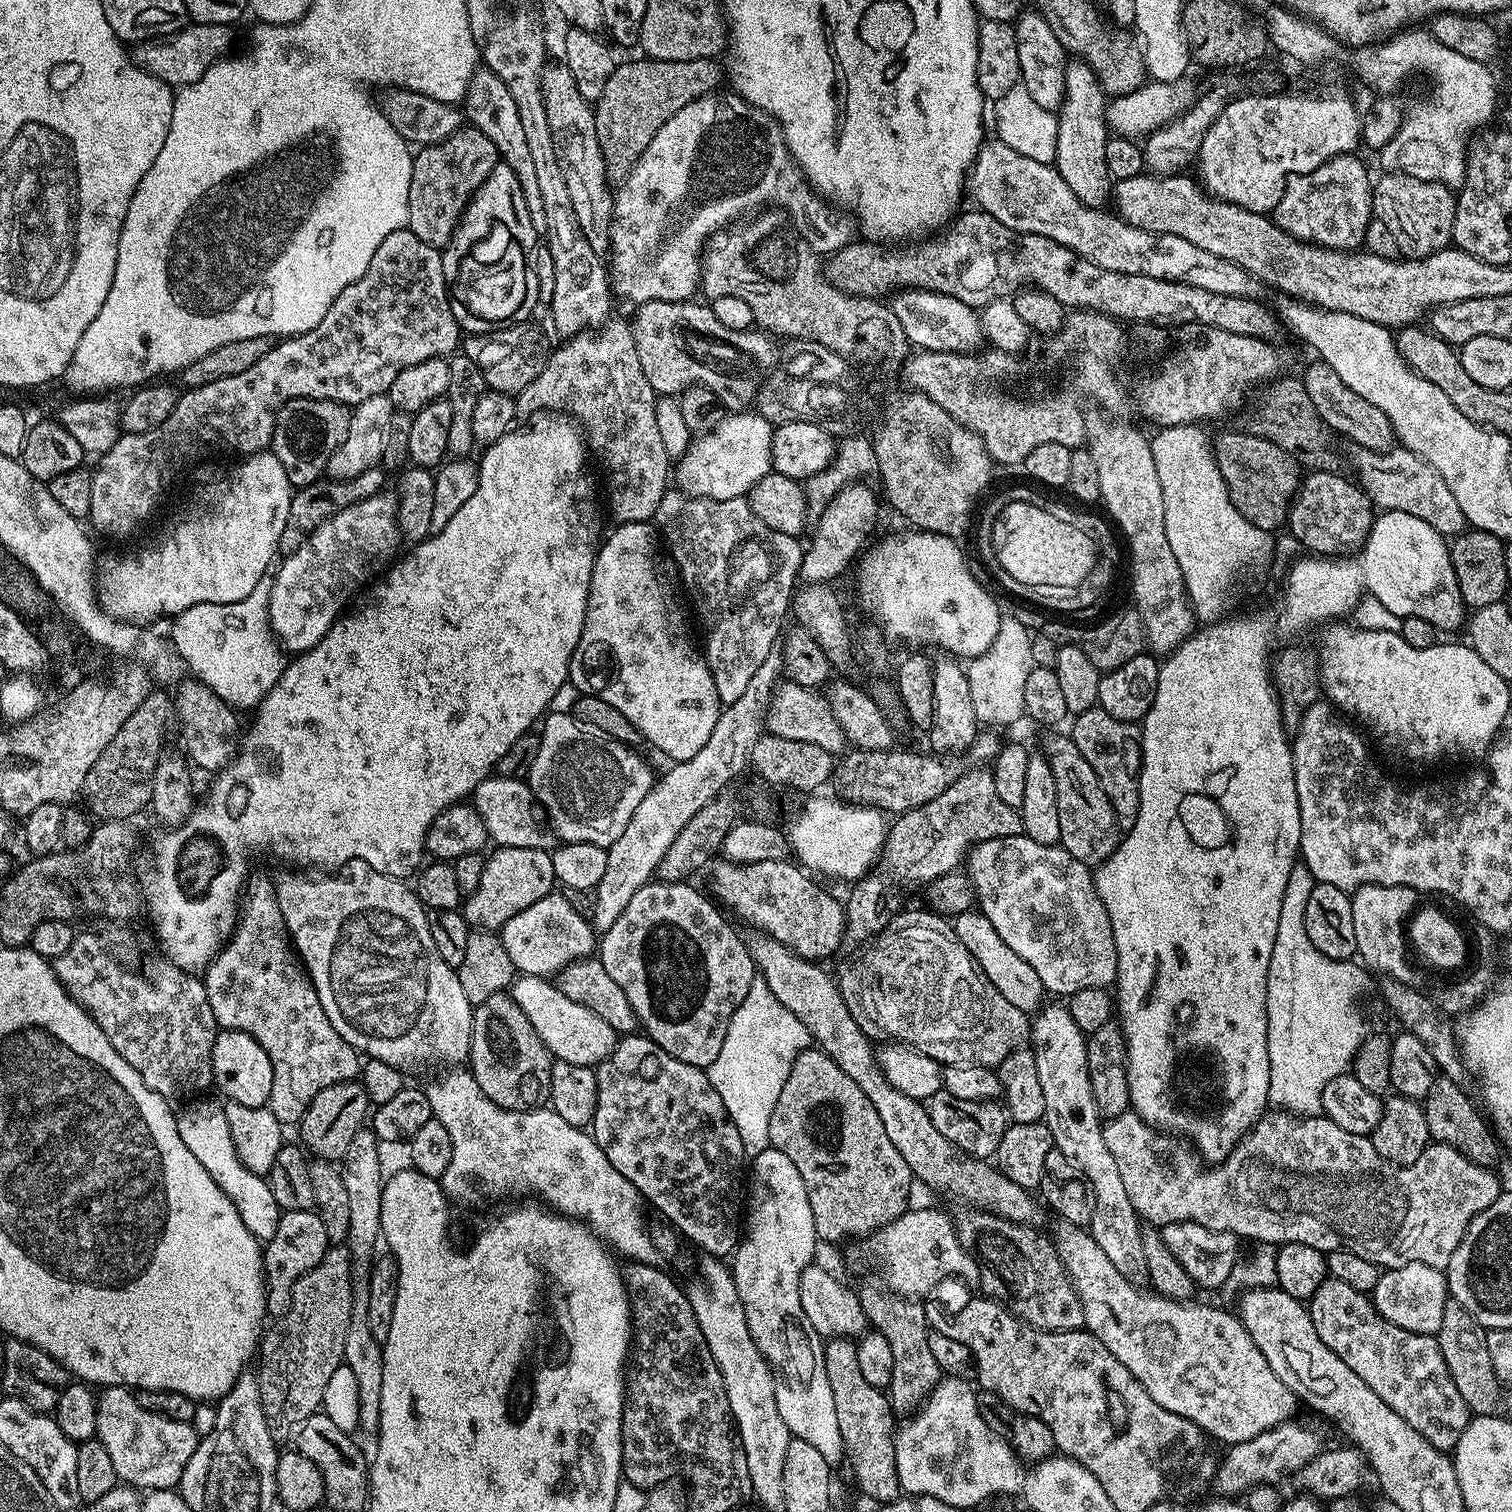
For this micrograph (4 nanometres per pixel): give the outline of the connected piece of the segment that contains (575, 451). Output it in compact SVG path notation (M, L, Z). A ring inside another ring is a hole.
M550 424L548 426L540 426L526 432L513 430L504 435L502 439L494 444L487 445L482 456L482 460L478 462L479 484L478 489L474 490L469 501L465 503L450 518L450 522L442 528L440 532L429 535L428 539L420 541L411 550L405 551L363 593L364 601L360 604L357 612L349 611L342 614L330 626L330 630L326 630L326 634L318 641L313 648L309 648L306 652L301 652L295 657L296 660L284 673L275 677L274 683L263 696L260 701L266 706L260 708L260 720L253 726L252 732L242 732L244 737L244 752L240 752L240 760L236 760L236 768L221 767L215 773L216 781L212 784L212 789L208 792L204 804L197 803L189 813L186 820L180 824L182 831L175 831L174 834L168 836L169 840L164 840L168 849L164 853L164 860L160 860L160 876L156 876L156 880L152 880L152 916L156 916L153 920L157 926L161 927L163 941L159 951L164 952L168 960L182 969L193 974L200 974L207 969L212 963L212 952L216 952L216 944L220 944L220 940L224 940L224 932L228 932L228 924L232 924L232 892L228 892L228 888L236 888L236 884L224 884L224 852L228 852L228 848L221 848L218 843L224 840L224 844L232 844L232 848L236 848L236 844L240 844L240 848L260 848L260 844L268 844L268 848L272 848L272 852L278 853L278 861L288 864L301 864L304 868L340 868L347 860L352 860L355 856L368 856L368 864L373 873L381 876L399 876L408 878L413 875L421 867L422 861L426 856L425 844L427 842L427 832L431 828L431 824L443 811L446 811L452 804L461 803L465 798L471 797L475 793L479 784L489 779L496 771L496 763L498 758L502 758L502 754L506 754L506 750L510 750L510 746L514 742L518 742L518 738L529 735L533 731L532 723L539 721L541 717L549 711L552 699L560 692L563 684L569 683L568 667L572 661L574 650L578 646L578 638L582 638L582 626L586 618L586 606L589 598L589 584L592 581L593 562L596 558L600 537L600 518L598 516L598 508L594 500L592 486L584 468L584 456L586 457L586 448L581 435L576 433L566 424ZM212 868L218 868L220 871L220 880L216 880L216 876L212 876Z

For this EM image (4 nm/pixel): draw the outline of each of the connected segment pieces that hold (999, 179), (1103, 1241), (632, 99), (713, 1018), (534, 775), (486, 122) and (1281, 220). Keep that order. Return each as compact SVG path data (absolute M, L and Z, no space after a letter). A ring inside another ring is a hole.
M993 139L992 142L985 143L981 149L974 196L981 204L979 207L1004 227L1026 235L1053 239L1109 271L1167 278L1244 300L1265 299L1266 285L1244 267L1218 258L1186 238L1144 232L1117 215L1110 216L1106 210L1088 208L1078 194L1066 186L1066 178L1062 178L1055 166L1026 158L1004 145L1000 139ZM1240 276L1244 276L1244 280L1240 280Z
M1060 1005L1049 1012L1041 1011L1031 1021L1030 1044L1036 1053L1038 1078L1042 1081L1042 1094L1046 1097L1043 1123L1052 1134L1053 1145L1066 1154L1078 1170L1082 1170L1094 1190L1094 1218L1090 1225L1094 1242L1102 1246L1106 1258L1110 1258L1110 1263L1122 1278L1126 1278L1126 1282L1138 1289L1147 1289L1150 1269L1146 1266L1146 1253L1142 1246L1142 1221L1126 1194L1122 1174L1118 1174L1118 1166L1106 1147L1104 1124L1094 1102L1094 1092L1090 1090L1086 1033L1074 1018L1070 1018L1067 1007Z
M708 58L686 62L665 60L628 60L617 63L606 82L605 92L595 103L598 146L604 159L604 174L609 185L623 184L630 170L642 158L646 146L654 142L654 134L697 96L707 96L719 82L722 74Z
M688 882L679 884L644 883L627 903L626 910L619 915L614 926L610 926L610 930L606 930L599 937L598 959L602 962L602 966L606 966L606 974L610 974L610 978L614 978L614 982L618 982L618 986L622 986L622 994L626 994L626 1002L630 1002L632 1007L631 1015L640 1019L640 1024L644 1027L641 1029L647 1036L655 1044L662 1046L662 1050L666 1050L666 1054L678 1058L678 1062L686 1062L690 1066L706 1070L712 1065L714 1058L718 1058L718 1053L722 1050L722 1041L726 1039L728 1019L734 1014L734 1010L738 1010L738 1006L742 1006L742 998L746 998L746 994L750 994L750 986L758 979L758 969L755 962L752 961L752 955L748 952L748 944L740 941L739 934L728 925L729 917L707 895L704 897L698 889L691 888L692 886Z
M549 711L543 717L544 729L538 732L540 745L538 758L534 758L534 766L528 771L526 783L536 797L539 807L548 811L556 832L561 841L590 842L594 846L609 848L625 830L630 822L632 812L650 789L650 781L644 773L644 764L638 757L632 756L632 748L621 746L603 732L595 731L576 719L575 715L564 712Z
M487 66L477 67L475 73L468 82L468 93L464 95L462 108L468 111L467 123L478 129L490 142L494 142L497 157L514 170L518 178L518 186L522 186L526 206L530 210L532 217L540 216L540 205L542 204L542 194L538 187L536 171L534 171L534 161L530 154L528 143L526 142L526 130L522 130L522 118L518 116L518 106L514 104L514 98L506 82L491 71Z
M1356 154L1332 156L1322 166L1306 174L1290 176L1286 190L1274 209L1277 227L1293 240L1309 246L1319 246L1321 249L1358 247L1368 232L1368 223L1374 220L1374 180L1373 177L1368 177L1368 168L1358 157Z

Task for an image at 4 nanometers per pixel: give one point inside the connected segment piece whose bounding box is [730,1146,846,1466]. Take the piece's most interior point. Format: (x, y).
(776, 1246)

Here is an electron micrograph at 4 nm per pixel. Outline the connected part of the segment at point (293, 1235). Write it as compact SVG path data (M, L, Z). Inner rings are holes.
M303 1208L293 1212L285 1211L278 1222L278 1230L274 1230L274 1238L266 1241L263 1249L264 1268L266 1271L266 1291L268 1294L267 1315L279 1318L290 1306L294 1284L307 1272L314 1270L330 1245L326 1238L326 1226L322 1226L319 1211Z

